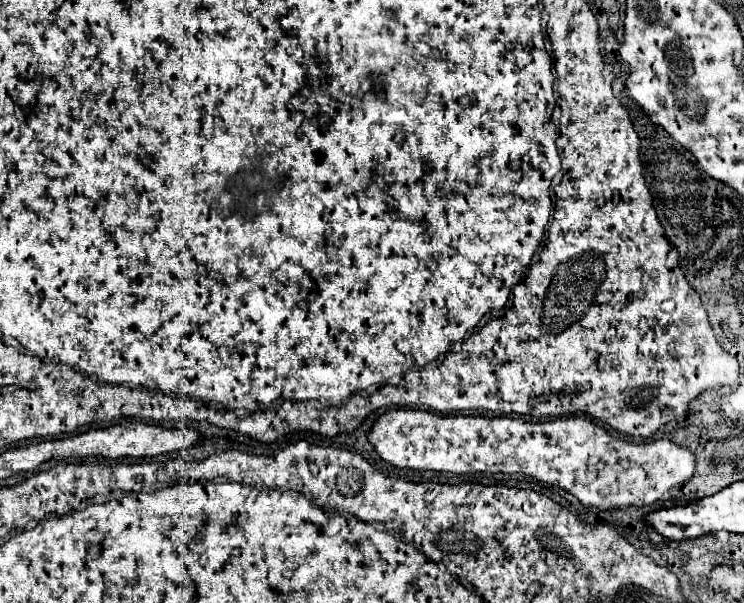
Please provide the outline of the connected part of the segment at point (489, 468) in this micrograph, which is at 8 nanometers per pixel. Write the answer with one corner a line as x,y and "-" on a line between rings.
394,408
378,416
368,432
368,442
374,450
392,466
436,470
436,472
506,472
526,474
540,482
560,486
574,494
584,506
596,506
600,510
626,508
626,506
650,506
662,500
672,488
690,480
696,468
694,454
686,446
678,446
672,440
644,440
626,442
608,434
602,426
594,424
586,416
568,416
546,422
524,422
522,418
482,418
482,416
442,416
428,410

